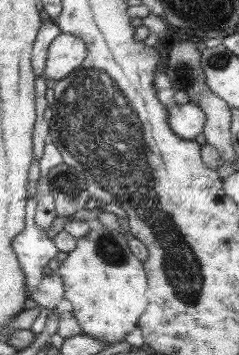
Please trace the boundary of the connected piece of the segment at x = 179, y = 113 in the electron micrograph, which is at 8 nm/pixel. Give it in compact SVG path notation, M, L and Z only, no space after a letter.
M176 104L167 109L167 123L171 125L172 131L174 131L179 139L193 141L198 134L203 133L205 122L206 116L204 116L204 113L195 104Z

